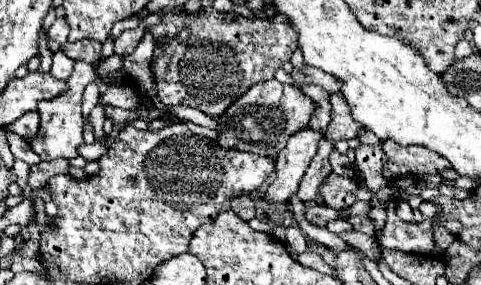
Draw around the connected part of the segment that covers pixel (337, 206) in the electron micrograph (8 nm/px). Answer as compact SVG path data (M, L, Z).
M329 174L329 182L325 182L319 192L325 198L325 204L333 210L343 210L355 202L355 190L359 182L355 178L343 178L339 174Z

